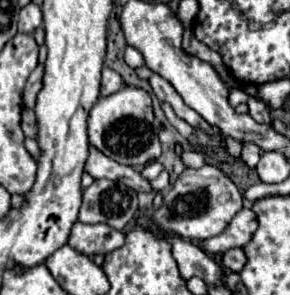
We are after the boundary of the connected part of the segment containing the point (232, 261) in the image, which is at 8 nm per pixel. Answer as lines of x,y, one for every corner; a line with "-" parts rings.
231,248
231,250
227,250
221,256
221,262
223,262
225,268
229,268
233,272
241,272
243,266
245,266
245,262
247,262
247,258
245,258
245,252
241,248

